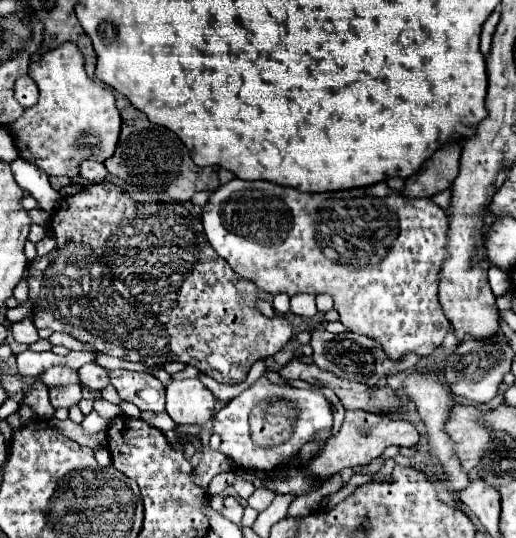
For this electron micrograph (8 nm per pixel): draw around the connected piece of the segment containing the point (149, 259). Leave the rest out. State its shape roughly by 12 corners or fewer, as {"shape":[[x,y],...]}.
{"shape":[[84,186],[34,326],[226,384],[292,338],[182,204]]}

